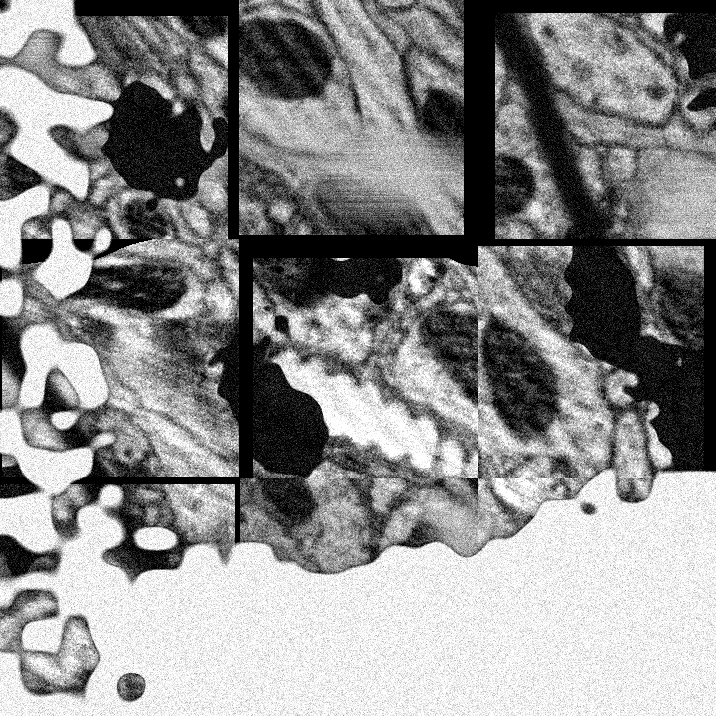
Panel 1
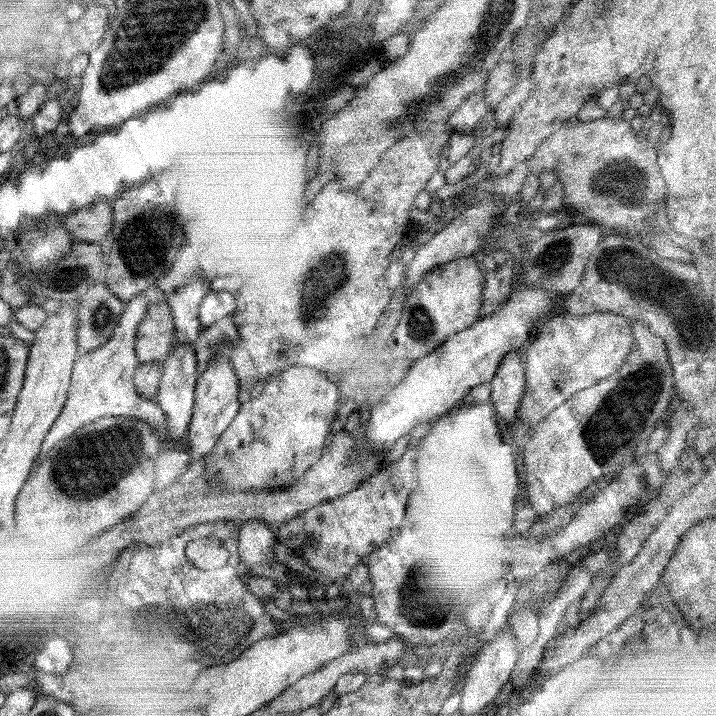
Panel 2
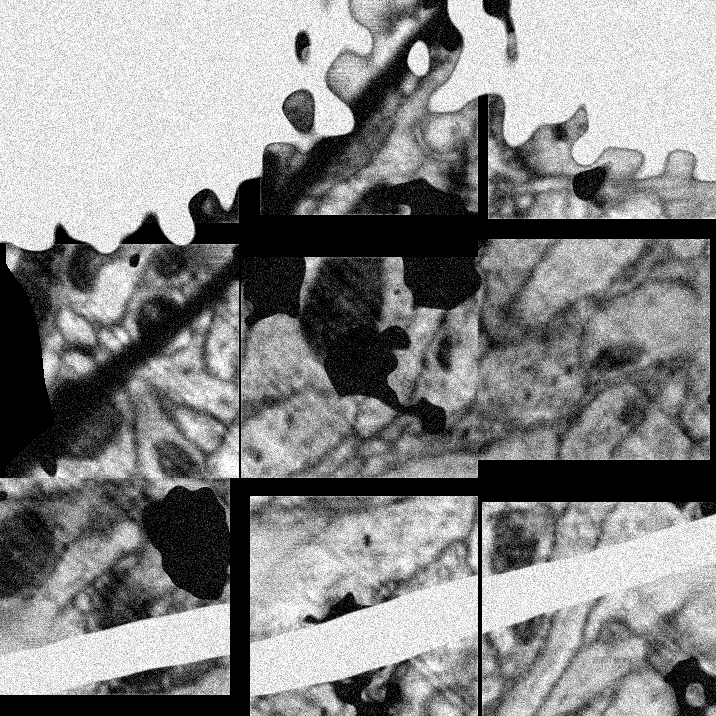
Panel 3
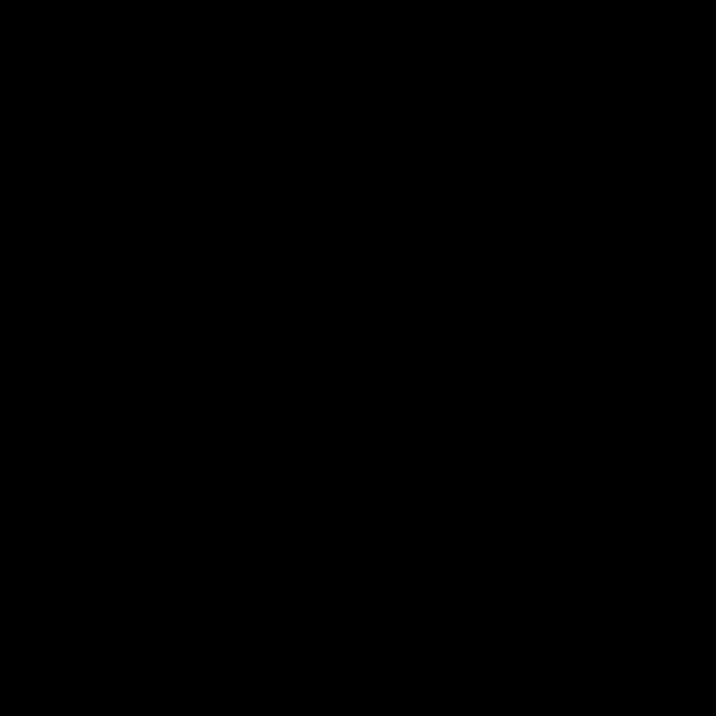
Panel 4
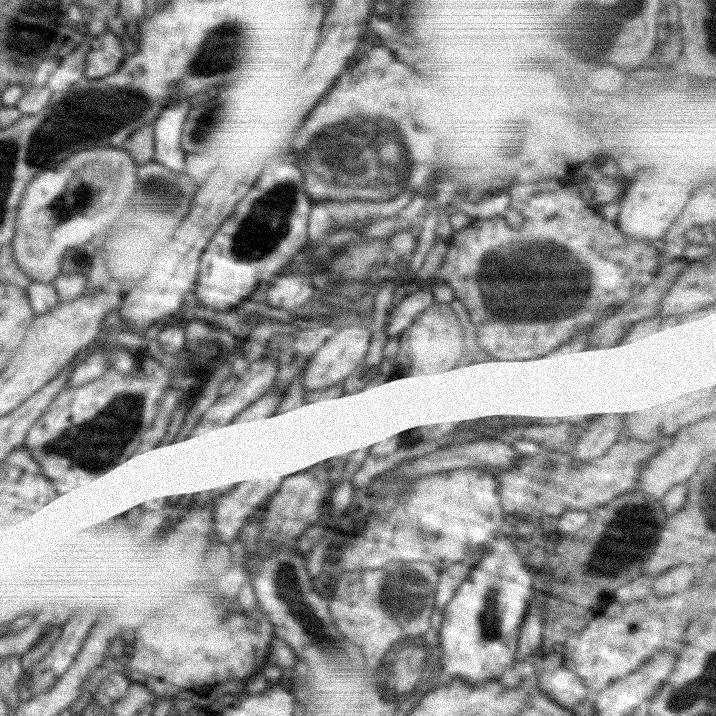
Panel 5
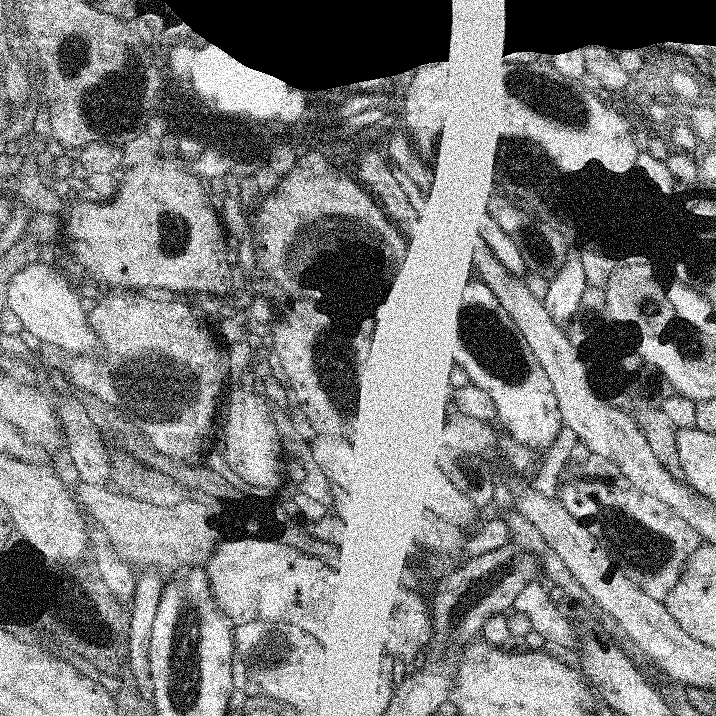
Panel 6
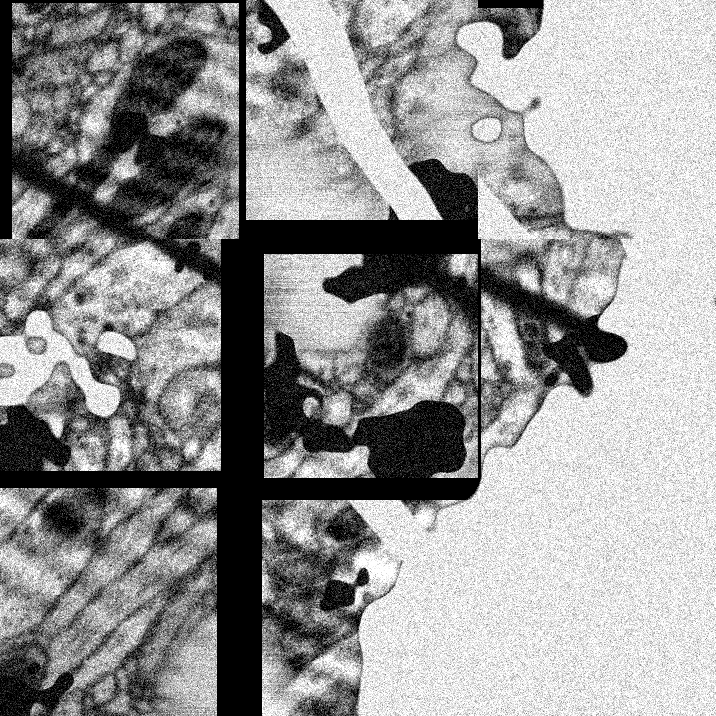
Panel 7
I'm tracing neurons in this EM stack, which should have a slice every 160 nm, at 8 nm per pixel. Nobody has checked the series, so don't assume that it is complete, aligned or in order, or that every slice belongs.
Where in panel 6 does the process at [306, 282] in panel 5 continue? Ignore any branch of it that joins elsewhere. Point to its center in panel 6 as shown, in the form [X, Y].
[471, 401]

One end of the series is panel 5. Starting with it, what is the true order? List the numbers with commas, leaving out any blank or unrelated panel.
5, 6, 7, 3, 1, 2

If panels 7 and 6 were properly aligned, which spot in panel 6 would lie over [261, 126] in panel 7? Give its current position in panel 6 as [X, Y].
[192, 431]

